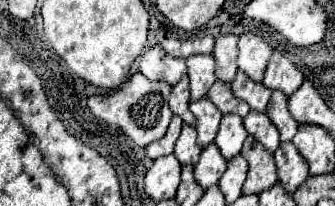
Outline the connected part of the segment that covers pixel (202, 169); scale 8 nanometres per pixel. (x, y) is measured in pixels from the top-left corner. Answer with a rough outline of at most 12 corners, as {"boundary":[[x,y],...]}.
{"boundary":[[216,144],[200,154],[194,176],[206,190],[218,184],[226,170],[226,160]]}

